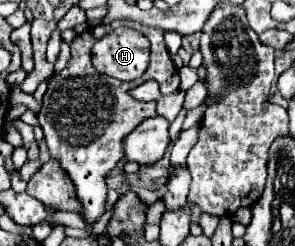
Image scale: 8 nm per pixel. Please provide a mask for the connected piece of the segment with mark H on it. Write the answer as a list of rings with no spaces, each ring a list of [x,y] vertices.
[[[117,28],[105,34],[91,48],[93,66],[121,82],[133,82],[149,66],[149,40],[133,28]]]

